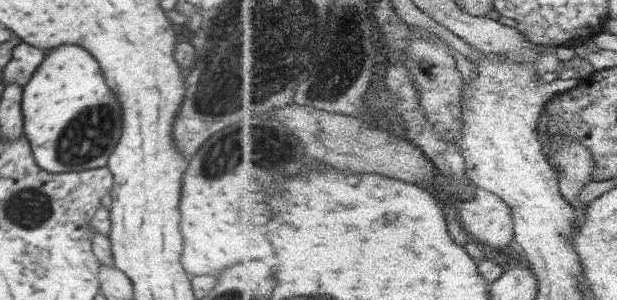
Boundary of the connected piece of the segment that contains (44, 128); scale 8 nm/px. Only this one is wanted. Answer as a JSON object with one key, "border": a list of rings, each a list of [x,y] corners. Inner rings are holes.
{"border":[[[65,44],[57,50],[49,50],[41,66],[37,67],[23,87],[21,106],[24,136],[37,166],[50,173],[64,173],[101,168],[108,164],[109,155],[121,138],[122,108],[114,92],[105,84],[97,60],[85,48]]]}

